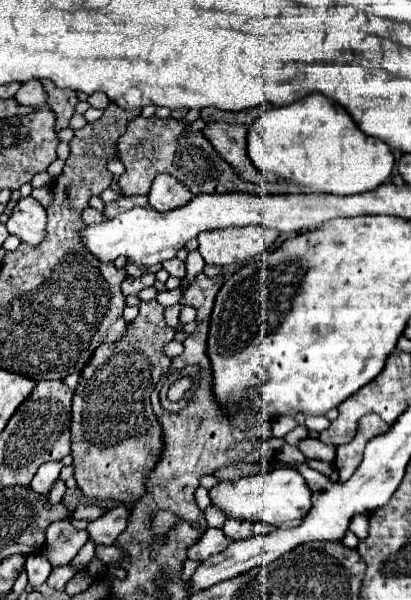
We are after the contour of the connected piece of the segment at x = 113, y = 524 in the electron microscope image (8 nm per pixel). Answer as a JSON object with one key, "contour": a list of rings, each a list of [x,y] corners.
{"contour":[[[119,504],[117,508],[109,510],[107,514],[103,514],[101,518],[89,522],[87,532],[91,536],[91,540],[95,540],[95,544],[113,544],[115,538],[127,528],[127,522],[131,518],[131,512]]]}

